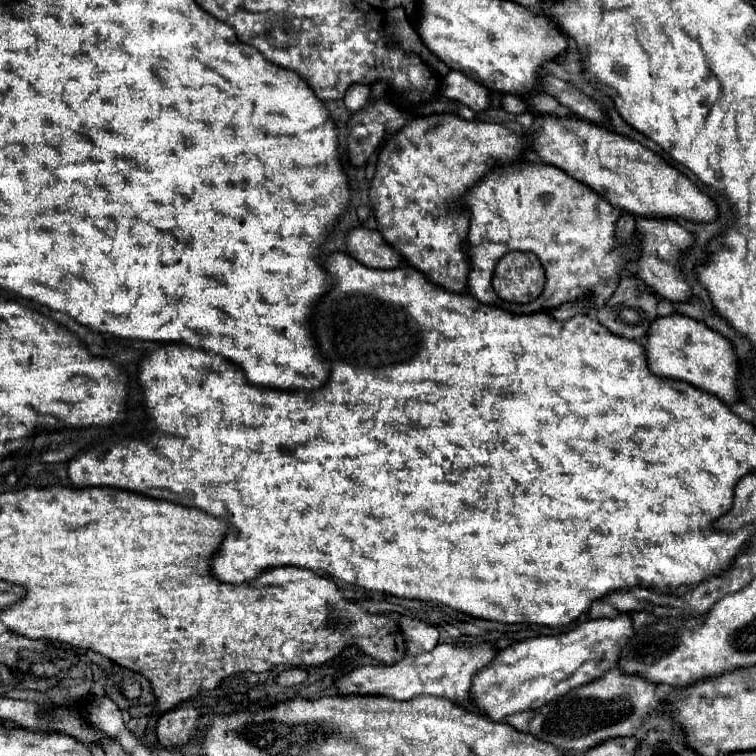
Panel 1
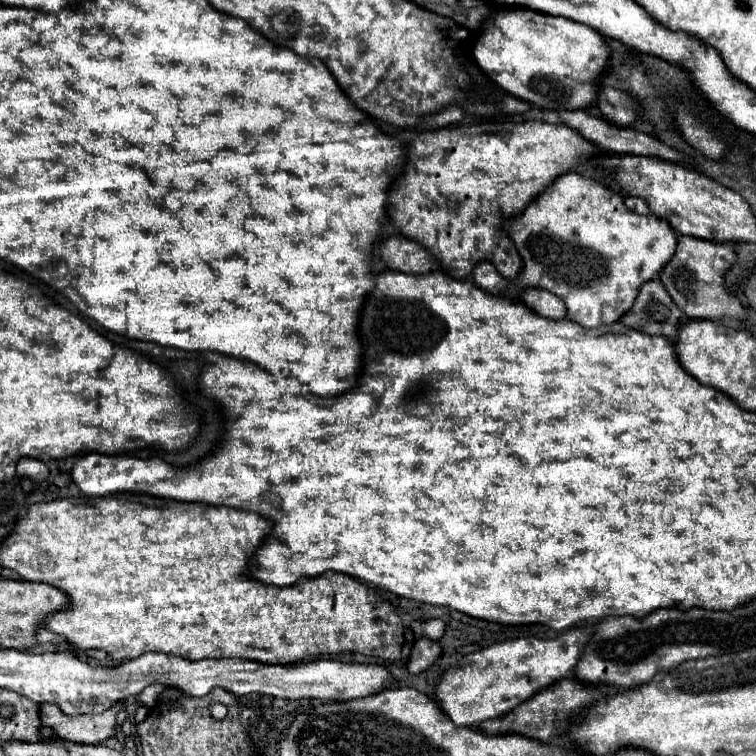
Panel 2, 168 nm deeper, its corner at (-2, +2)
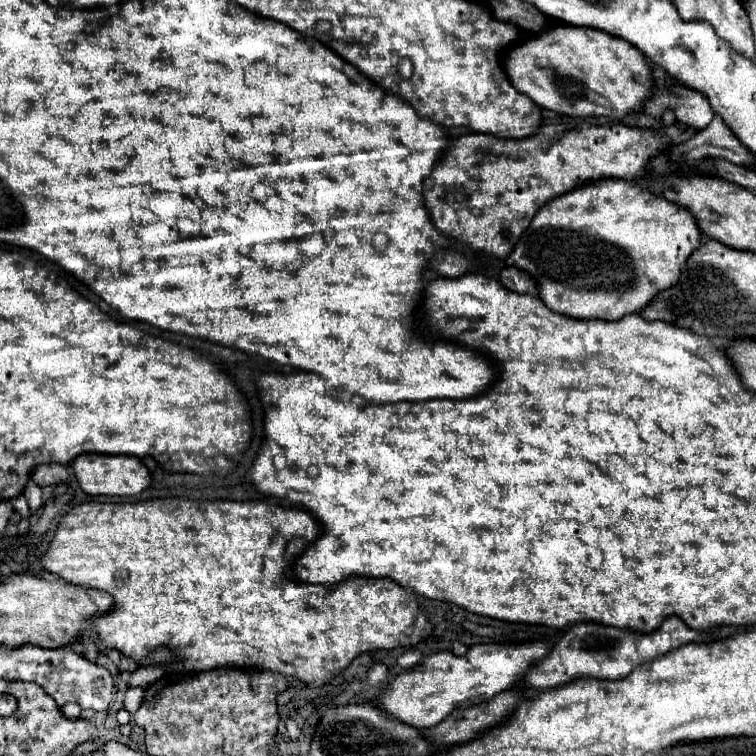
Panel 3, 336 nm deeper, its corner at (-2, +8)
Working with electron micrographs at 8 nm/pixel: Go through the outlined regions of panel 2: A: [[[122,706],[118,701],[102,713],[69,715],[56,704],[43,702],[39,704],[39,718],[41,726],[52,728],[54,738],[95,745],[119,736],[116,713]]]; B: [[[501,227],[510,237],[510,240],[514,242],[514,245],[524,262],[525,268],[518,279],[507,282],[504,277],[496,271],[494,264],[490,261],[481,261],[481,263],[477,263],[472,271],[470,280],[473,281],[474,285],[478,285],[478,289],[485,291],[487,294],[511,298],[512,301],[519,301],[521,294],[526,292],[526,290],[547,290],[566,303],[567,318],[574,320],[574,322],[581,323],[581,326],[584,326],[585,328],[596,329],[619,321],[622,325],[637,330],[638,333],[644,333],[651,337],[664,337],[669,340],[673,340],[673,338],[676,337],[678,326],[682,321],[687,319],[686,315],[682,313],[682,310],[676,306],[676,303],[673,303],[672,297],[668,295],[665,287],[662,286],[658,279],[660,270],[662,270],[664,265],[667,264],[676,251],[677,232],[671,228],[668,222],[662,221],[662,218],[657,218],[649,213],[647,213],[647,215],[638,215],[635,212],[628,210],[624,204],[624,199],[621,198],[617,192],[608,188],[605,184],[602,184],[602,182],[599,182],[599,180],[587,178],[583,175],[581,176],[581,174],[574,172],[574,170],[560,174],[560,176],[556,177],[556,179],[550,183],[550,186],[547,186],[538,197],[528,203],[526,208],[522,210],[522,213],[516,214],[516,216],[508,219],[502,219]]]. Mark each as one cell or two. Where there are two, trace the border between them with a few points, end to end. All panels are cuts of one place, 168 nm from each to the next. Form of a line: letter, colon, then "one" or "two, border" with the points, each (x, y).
A: one
B: two, border (657, 278), (649, 279), (638, 289), (633, 304), (619, 320)

